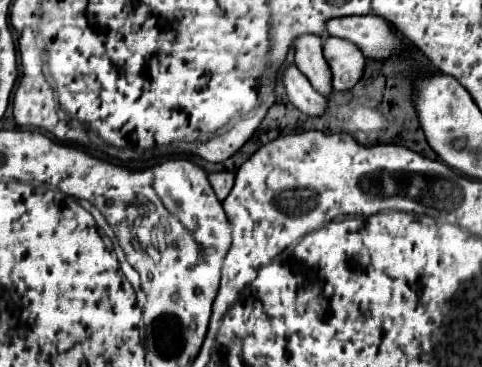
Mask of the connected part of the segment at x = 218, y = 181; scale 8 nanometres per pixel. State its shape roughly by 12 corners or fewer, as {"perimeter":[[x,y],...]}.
{"perimeter":[[231,172],[209,174],[221,202],[229,196],[235,176]]}

